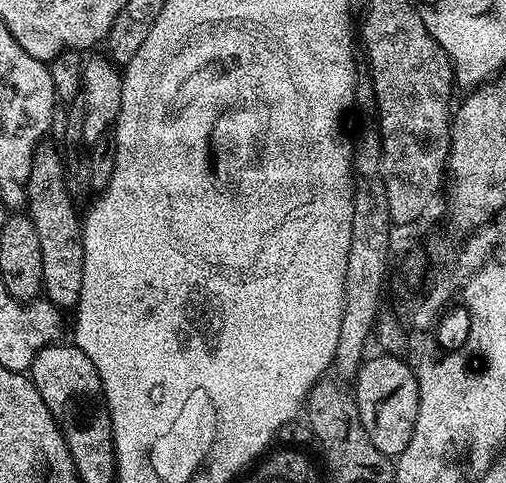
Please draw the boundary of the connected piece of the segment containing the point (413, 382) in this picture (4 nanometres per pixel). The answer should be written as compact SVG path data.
M381 354L385 355L377 355L374 359L369 357L362 362L355 380L355 398L361 424L363 429L367 429L367 437L371 437L371 445L375 445L375 449L379 449L379 453L396 457L403 453L403 449L407 449L407 441L411 441L411 433L415 429L415 417L419 413L419 401L421 398L419 397L416 370L410 364L408 367L403 360L397 359L401 357L396 354Z

